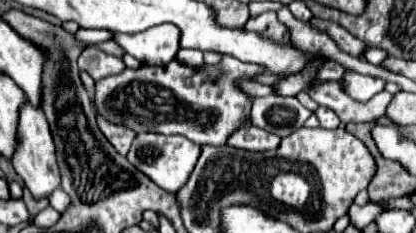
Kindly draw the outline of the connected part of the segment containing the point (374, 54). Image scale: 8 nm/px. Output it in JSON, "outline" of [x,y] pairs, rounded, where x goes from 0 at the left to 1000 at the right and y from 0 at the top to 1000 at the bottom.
{"outline":[[[887,197],[880,206],[875,232],[880,258],[899,279],[913,279],[930,249],[930,240],[933,232],[928,219]]]}

